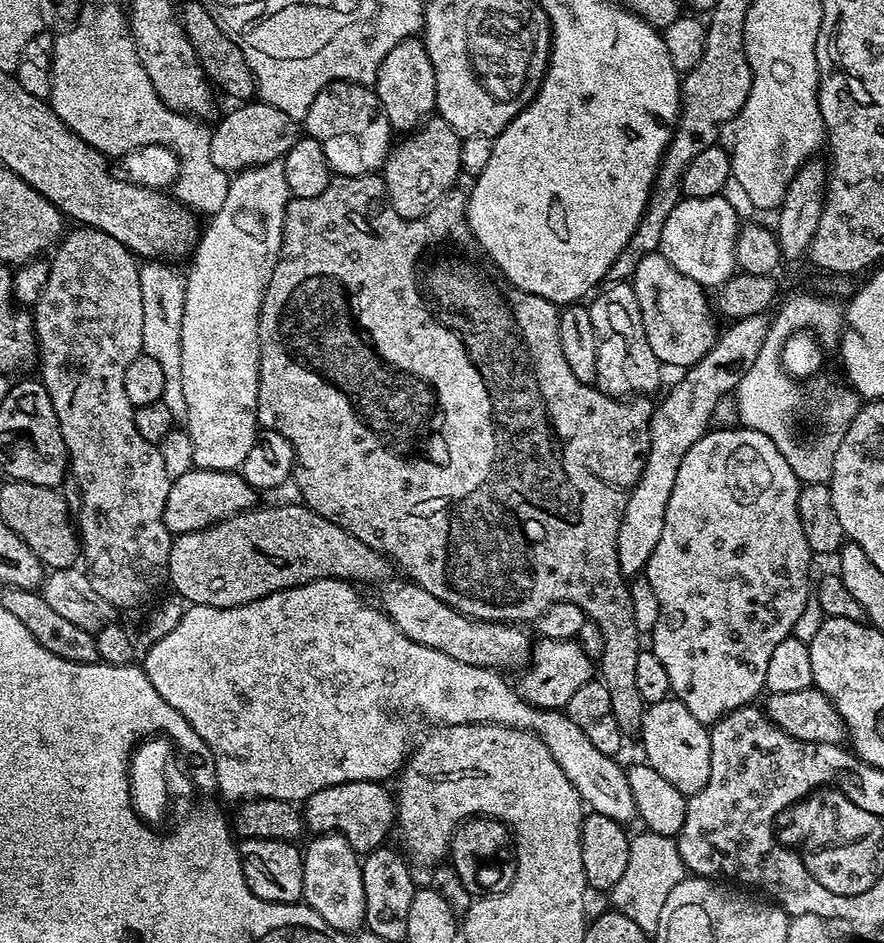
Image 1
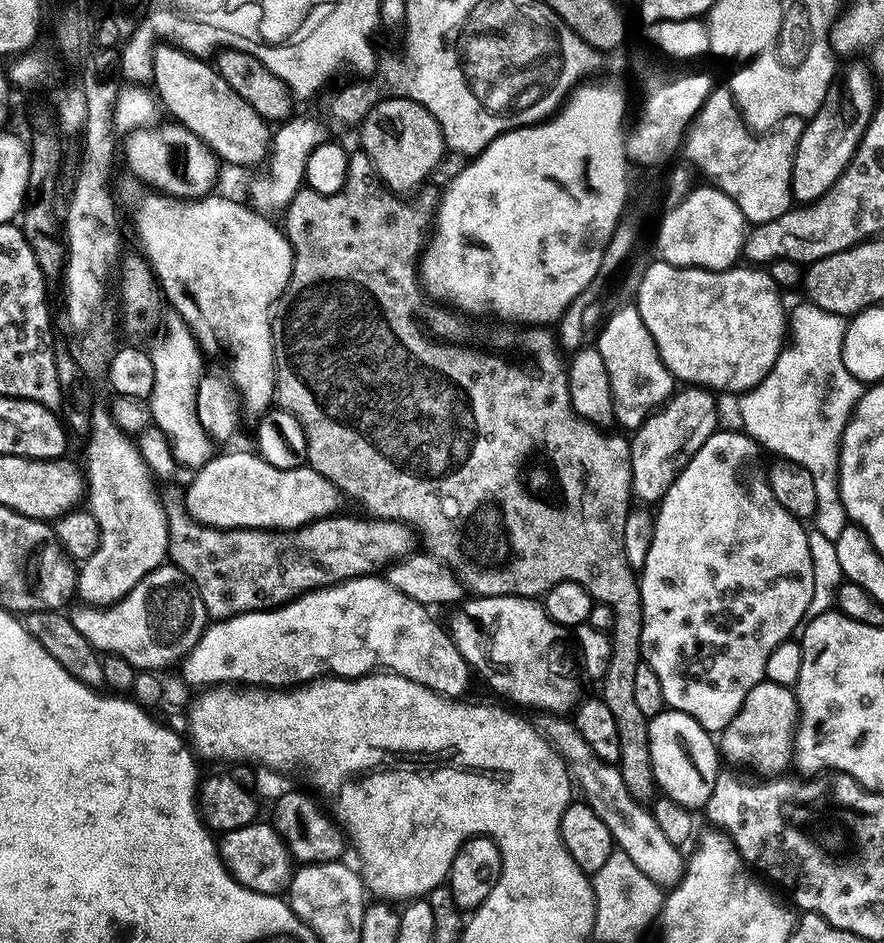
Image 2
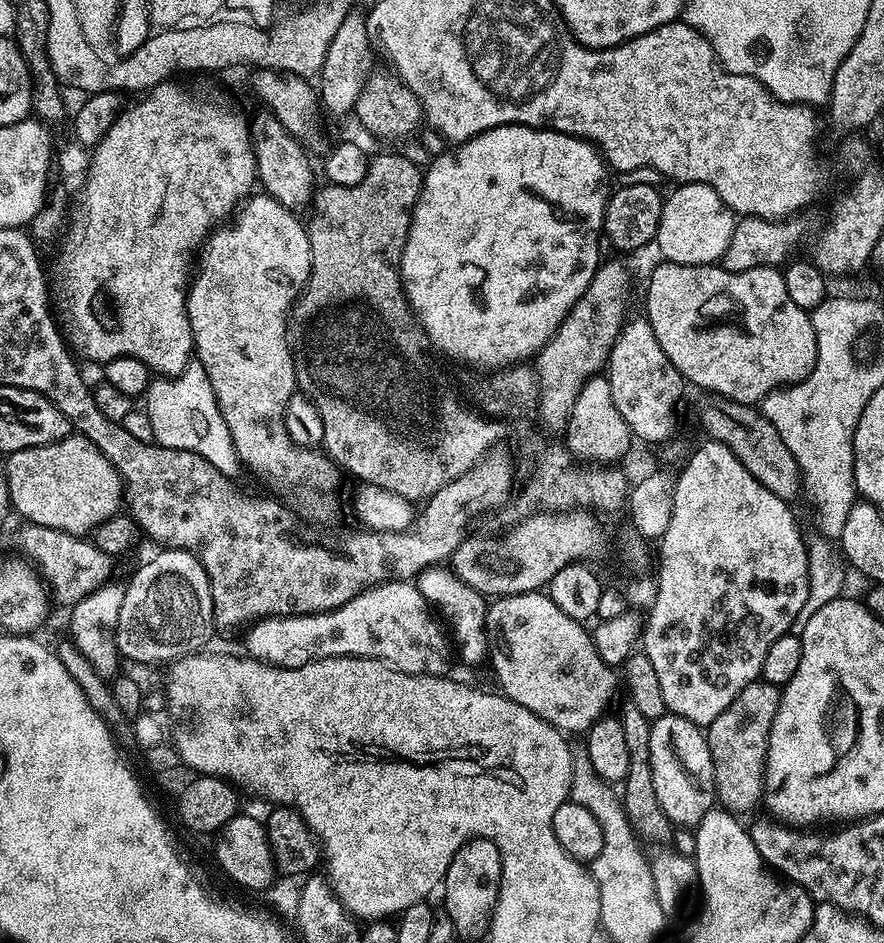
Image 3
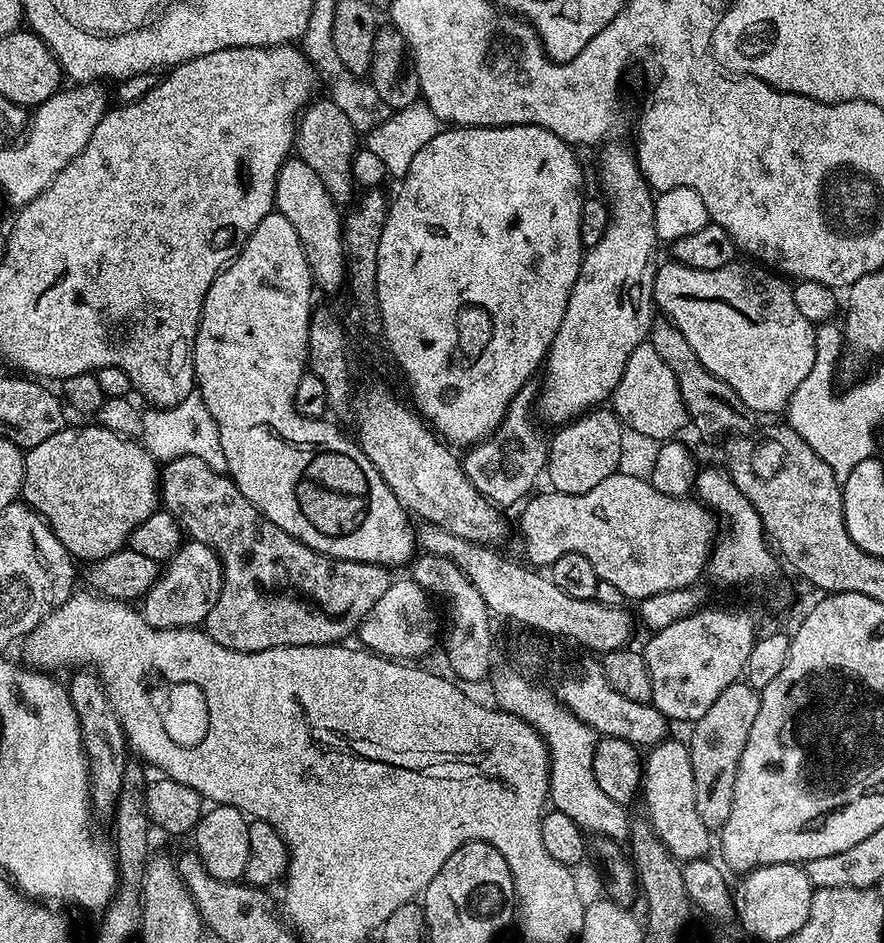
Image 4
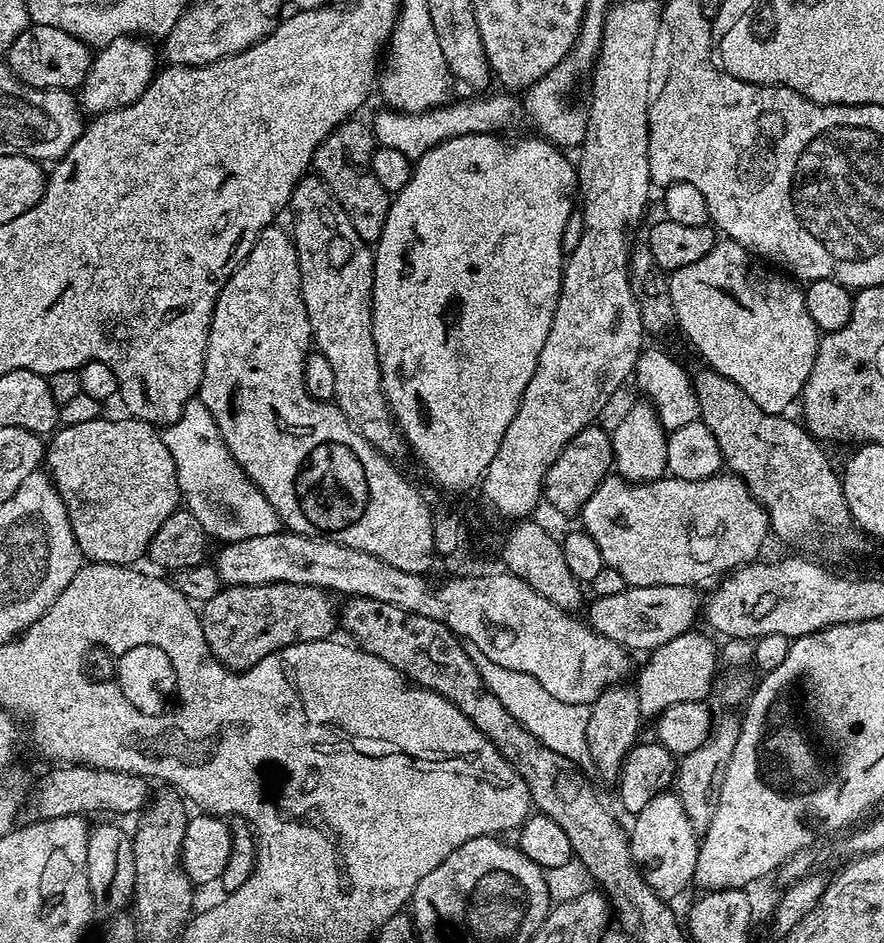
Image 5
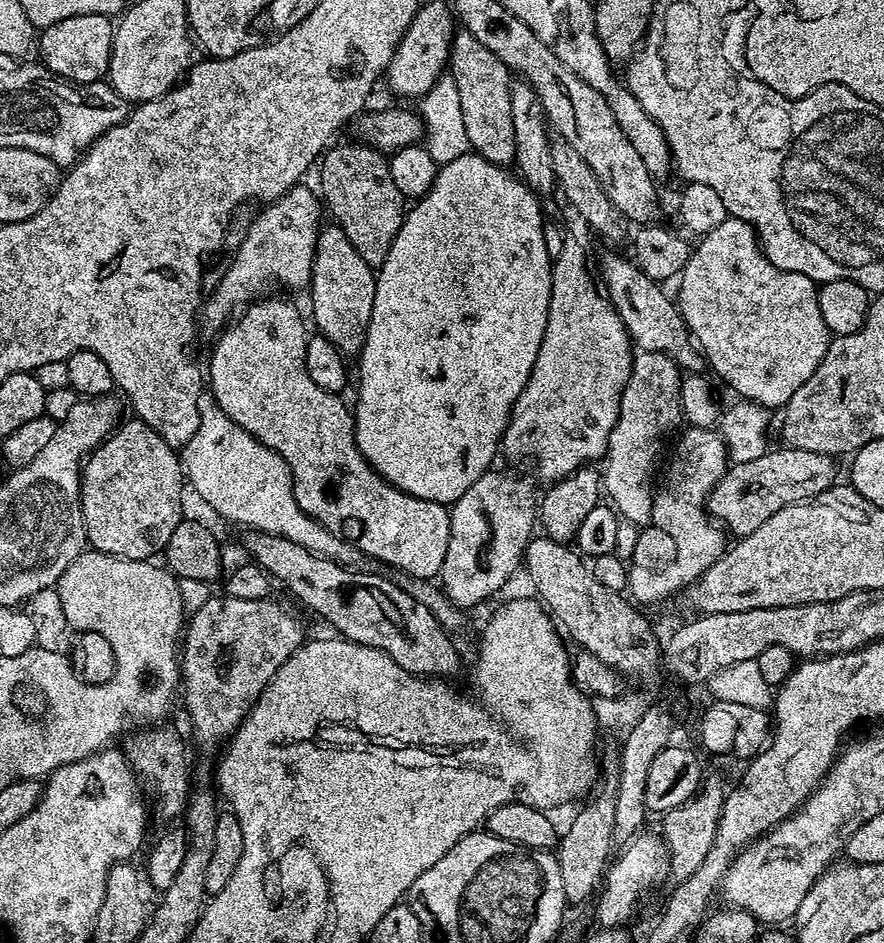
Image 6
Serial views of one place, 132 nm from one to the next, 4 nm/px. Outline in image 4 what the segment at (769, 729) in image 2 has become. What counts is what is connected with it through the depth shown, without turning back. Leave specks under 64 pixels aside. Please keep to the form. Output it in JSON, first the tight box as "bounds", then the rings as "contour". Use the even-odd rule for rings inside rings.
{"bounds":[686,682,759,830],"contour":[[[737,682],[726,686],[726,690],[718,694],[714,706],[710,706],[706,714],[697,716],[691,725],[692,737],[687,737],[686,743],[694,772],[694,806],[698,808],[698,818],[702,818],[702,826],[710,830],[721,828],[730,816],[738,762],[750,738],[750,726],[754,726],[759,705],[759,691],[746,683]]]}

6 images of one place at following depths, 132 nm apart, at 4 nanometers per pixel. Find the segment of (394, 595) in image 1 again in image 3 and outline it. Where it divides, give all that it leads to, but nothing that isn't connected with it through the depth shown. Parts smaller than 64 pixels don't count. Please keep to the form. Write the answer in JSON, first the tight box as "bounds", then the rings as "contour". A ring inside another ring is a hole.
{"bounds":[485,591,618,734],"contour":[[[543,591],[493,599],[487,605],[485,630],[499,691],[526,706],[530,714],[538,714],[565,734],[584,734],[611,709],[616,684],[618,688],[613,665],[598,658],[591,631],[570,614],[562,614]]]}

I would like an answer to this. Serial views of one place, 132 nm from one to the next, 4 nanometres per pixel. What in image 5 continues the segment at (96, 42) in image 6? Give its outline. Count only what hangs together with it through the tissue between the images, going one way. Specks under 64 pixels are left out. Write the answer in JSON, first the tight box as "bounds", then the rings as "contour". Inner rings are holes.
{"bounds":[6,23,93,90],"contour":[[[29,23],[9,46],[6,53],[8,68],[20,79],[20,83],[35,88],[62,88],[76,90],[83,85],[92,65],[93,49],[74,34],[52,26]]]}

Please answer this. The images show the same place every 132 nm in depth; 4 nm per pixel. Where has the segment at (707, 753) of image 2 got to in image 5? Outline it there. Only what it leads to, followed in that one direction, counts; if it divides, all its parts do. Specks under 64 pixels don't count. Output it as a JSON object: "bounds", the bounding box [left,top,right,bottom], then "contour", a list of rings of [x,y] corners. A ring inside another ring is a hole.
{"bounds":[630,791,700,902],"contour":[[[675,791],[663,792],[658,794],[658,798],[650,798],[650,802],[646,802],[646,806],[642,806],[642,810],[635,813],[633,820],[636,821],[632,828],[630,824],[632,859],[642,869],[656,895],[665,902],[672,902],[687,884],[693,883],[692,875],[700,849],[696,832],[682,810],[682,802],[676,797]]]}

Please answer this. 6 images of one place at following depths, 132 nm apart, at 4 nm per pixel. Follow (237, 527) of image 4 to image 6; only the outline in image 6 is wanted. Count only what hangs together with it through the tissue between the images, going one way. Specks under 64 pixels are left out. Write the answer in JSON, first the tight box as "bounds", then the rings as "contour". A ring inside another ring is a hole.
{"bounds":[178,594,306,748],"contour":[[[212,594],[202,607],[187,617],[186,631],[182,636],[182,655],[178,663],[188,724],[192,727],[193,738],[204,748],[212,748],[220,743],[223,745],[235,734],[249,709],[264,692],[265,686],[276,676],[277,670],[305,643],[306,635],[299,618],[291,616],[274,600]]]}

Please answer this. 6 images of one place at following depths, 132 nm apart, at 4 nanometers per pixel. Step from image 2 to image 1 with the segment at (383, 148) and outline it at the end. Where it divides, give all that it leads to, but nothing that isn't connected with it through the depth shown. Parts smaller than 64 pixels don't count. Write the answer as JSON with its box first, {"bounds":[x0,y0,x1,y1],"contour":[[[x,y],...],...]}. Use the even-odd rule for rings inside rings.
{"bounds":[382,118,462,220],"contour":[[[429,118],[411,134],[405,135],[400,145],[397,143],[387,155],[382,167],[382,179],[388,191],[388,203],[402,218],[417,220],[425,216],[448,192],[453,191],[456,179],[460,176],[460,144],[462,138],[446,121]]]}

